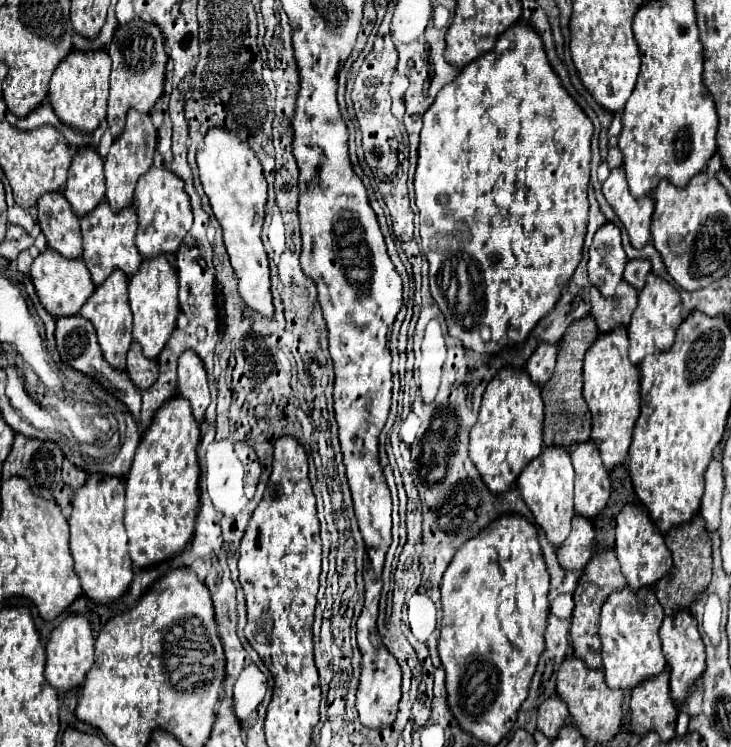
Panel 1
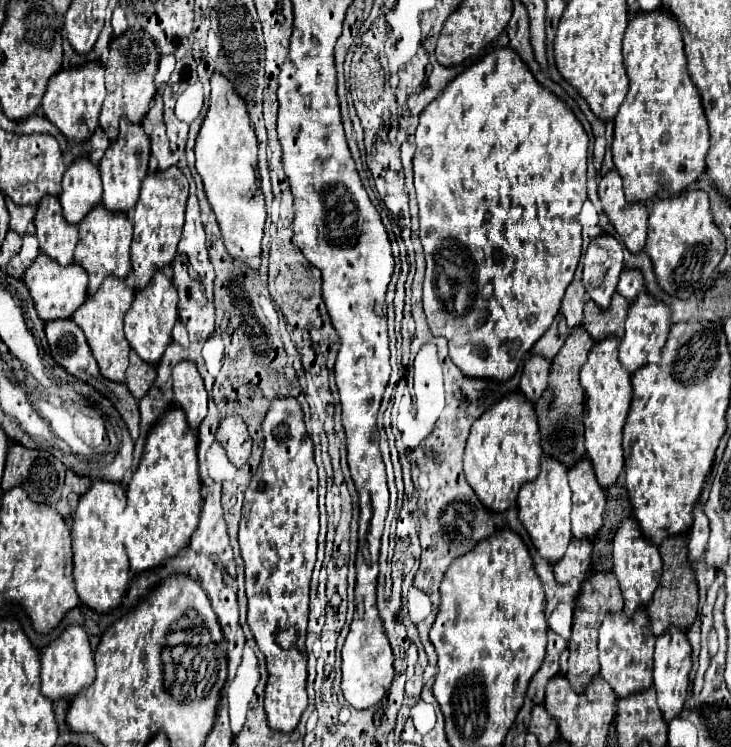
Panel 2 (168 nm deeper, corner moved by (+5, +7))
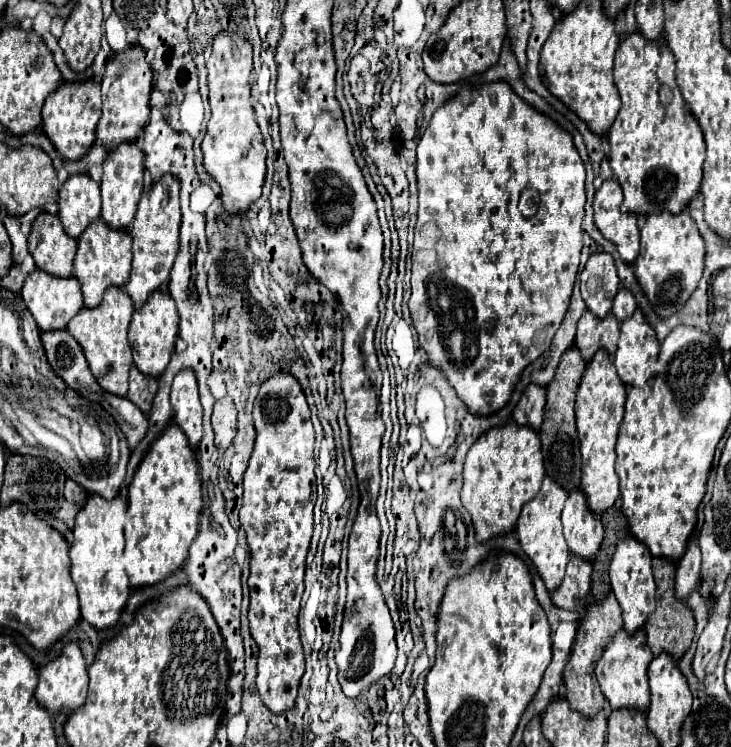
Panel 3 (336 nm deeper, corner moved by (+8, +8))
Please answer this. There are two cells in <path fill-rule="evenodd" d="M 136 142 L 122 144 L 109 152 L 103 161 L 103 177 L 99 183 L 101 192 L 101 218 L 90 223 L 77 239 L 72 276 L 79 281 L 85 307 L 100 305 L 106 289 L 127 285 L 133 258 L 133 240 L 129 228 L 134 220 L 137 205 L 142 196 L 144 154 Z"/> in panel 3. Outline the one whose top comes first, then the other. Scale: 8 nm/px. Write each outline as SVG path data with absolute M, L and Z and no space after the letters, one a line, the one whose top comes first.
M136 142L122 144L109 152L103 161L103 177L99 183L101 192L101 218L111 228L129 230L142 196L144 154Z
M102 218L90 223L86 231L77 239L72 276L79 281L85 307L100 305L106 289L127 285L133 258L133 240L129 230L111 228Z

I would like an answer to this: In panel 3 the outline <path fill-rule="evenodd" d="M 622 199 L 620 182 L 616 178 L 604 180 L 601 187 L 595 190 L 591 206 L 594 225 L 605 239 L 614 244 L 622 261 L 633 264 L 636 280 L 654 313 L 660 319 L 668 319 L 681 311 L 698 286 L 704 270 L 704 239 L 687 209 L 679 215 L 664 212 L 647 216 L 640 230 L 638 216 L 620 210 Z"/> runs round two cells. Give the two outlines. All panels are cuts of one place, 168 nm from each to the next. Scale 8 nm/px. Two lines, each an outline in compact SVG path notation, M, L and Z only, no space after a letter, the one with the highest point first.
M616 178L604 180L601 187L595 190L591 206L593 221L603 237L614 244L622 261L633 264L640 250L639 218L620 210L622 199L620 182Z
M687 209L679 215L664 212L646 217L641 228L640 250L633 261L633 268L639 286L660 319L670 318L687 303L702 277L704 256L704 239Z

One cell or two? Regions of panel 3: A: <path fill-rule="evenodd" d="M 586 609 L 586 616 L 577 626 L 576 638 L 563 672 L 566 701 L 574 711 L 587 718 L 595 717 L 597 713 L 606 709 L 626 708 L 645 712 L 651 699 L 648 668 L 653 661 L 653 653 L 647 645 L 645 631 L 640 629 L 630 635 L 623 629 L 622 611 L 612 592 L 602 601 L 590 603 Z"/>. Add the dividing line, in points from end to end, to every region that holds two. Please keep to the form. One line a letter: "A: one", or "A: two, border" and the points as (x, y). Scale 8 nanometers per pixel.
A: two, border (622, 629), (604, 647), (594, 668), (595, 679), (608, 708)

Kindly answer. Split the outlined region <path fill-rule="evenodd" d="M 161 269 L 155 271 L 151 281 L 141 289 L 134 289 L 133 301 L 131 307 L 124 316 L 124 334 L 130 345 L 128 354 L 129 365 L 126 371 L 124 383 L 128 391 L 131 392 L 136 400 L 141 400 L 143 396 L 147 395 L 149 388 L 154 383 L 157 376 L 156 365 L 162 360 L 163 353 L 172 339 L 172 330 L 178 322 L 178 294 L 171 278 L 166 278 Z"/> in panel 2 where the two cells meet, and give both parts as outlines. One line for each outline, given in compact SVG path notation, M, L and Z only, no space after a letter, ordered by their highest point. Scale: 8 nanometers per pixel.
M161 269L155 271L151 281L141 289L134 289L133 301L131 307L124 316L124 334L129 342L130 349L135 350L137 355L144 362L158 365L162 360L163 353L172 339L172 330L178 322L178 294L171 278L166 278Z
M130 349L128 354L129 365L126 371L124 383L128 391L136 400L141 400L147 395L149 388L154 383L157 376L156 365L144 362L139 358L135 350Z

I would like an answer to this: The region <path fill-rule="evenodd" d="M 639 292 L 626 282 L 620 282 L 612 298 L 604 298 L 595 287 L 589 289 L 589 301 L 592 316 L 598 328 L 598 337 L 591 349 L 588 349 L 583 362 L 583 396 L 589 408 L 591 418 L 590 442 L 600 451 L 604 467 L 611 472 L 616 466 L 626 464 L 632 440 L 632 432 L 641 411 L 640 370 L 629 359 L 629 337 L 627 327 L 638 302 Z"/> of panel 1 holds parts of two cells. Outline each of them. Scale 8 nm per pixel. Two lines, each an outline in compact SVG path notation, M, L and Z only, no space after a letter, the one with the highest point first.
M620 282L612 298L604 298L595 287L589 289L592 316L599 334L608 334L618 327L627 328L638 302L639 292L626 282Z
M618 327L608 334L598 334L583 362L583 396L591 418L590 442L600 451L604 467L611 472L616 466L626 464L632 440L632 432L641 411L640 370L629 359L627 328Z

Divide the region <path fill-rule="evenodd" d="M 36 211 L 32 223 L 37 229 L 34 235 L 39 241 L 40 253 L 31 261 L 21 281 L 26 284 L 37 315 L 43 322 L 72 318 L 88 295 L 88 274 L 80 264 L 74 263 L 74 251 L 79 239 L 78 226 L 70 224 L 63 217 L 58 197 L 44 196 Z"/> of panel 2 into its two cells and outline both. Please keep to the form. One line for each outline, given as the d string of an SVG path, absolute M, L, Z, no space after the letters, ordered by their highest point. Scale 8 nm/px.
M44 196L37 206L37 213L32 221L37 229L35 237L39 241L40 253L46 254L52 260L55 260L61 266L70 266L74 263L74 251L77 247L79 239L78 226L70 224L70 222L63 217L61 203L58 197Z
M39 253L35 260L31 261L21 281L26 284L37 315L43 322L72 318L75 310L82 306L88 295L88 274L80 264L61 266L43 253Z

